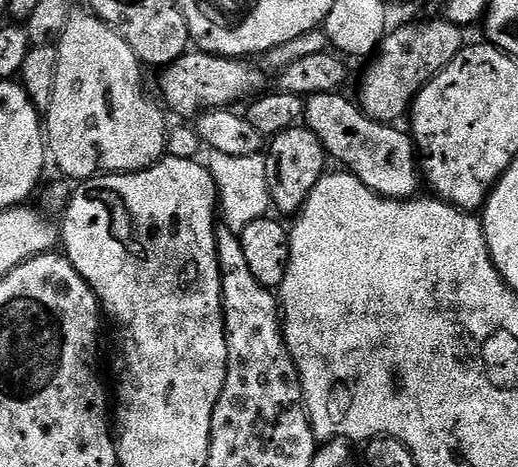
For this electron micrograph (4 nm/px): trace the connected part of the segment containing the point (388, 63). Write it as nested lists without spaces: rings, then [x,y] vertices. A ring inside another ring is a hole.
[[[439,17],[421,25],[405,25],[386,34],[361,83],[359,106],[363,114],[379,123],[394,124],[408,114],[414,98],[441,69],[451,63],[453,57],[465,45],[462,28]]]

